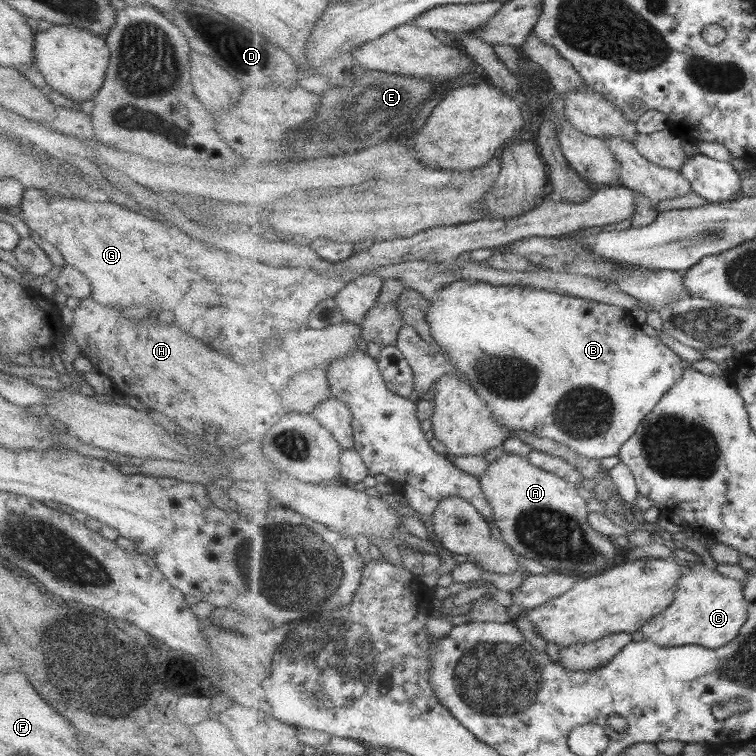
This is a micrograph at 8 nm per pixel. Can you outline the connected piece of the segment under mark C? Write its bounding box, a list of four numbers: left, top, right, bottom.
[641,567,749,650]

